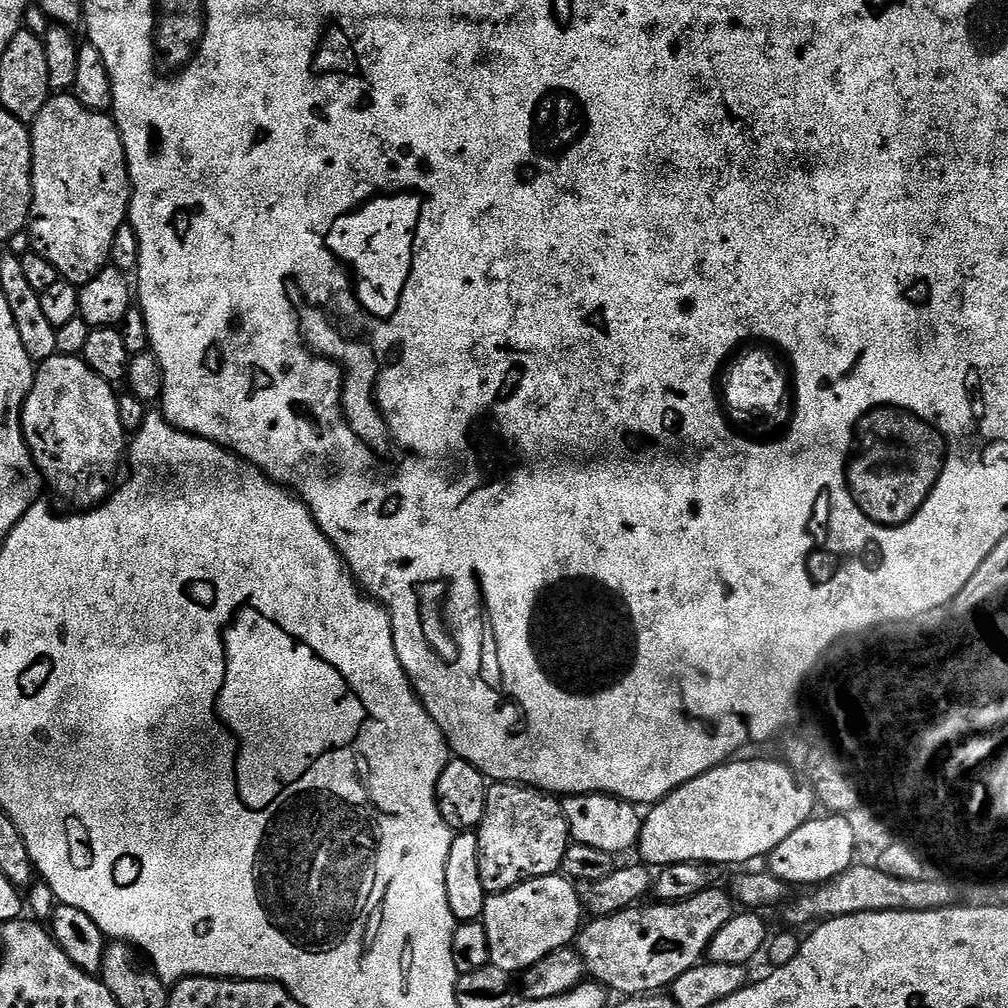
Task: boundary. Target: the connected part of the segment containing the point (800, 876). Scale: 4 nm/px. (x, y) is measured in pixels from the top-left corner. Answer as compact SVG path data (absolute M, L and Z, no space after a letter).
M824 814L824 817L814 816L802 826L794 830L790 837L780 842L773 852L766 857L767 871L782 878L785 885L800 884L819 886L840 876L852 866L855 846L855 832L851 819L845 815Z

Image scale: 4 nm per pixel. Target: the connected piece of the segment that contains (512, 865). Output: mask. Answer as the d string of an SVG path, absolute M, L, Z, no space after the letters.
M503 782L493 783L488 788L476 837L478 878L482 878L482 886L488 894L505 892L539 876L557 875L570 843L559 799L526 784Z

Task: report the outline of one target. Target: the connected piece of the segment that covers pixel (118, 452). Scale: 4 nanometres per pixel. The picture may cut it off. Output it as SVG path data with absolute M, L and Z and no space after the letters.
M59 354L51 356L50 359L43 361L35 369L32 378L32 388L28 392L28 396L24 399L24 410L20 414L20 423L24 425L24 440L28 444L28 449L32 455L32 460L36 464L36 470L40 473L43 483L48 484L65 500L71 507L76 510L91 510L104 503L110 495L110 487L108 483L112 480L112 475L116 472L116 467L121 467L122 457L126 452L126 433L122 422L118 422L118 392L113 385L108 384L102 378L98 378L98 374L94 374L94 370L90 370L90 366L86 366L86 362L80 356L61 356Z

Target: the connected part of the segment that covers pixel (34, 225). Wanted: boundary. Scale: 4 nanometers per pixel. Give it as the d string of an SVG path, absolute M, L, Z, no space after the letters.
M72 94L49 95L46 106L42 106L35 120L31 121L30 131L32 133L32 214L26 231L32 237L31 251L42 254L42 258L46 258L46 262L50 262L50 266L58 270L60 277L69 280L71 284L82 286L90 282L90 278L94 278L104 268L109 267L110 242L114 242L114 234L118 234L118 230L128 219L128 203L132 201L132 183L128 181L128 159L124 153L120 131L116 129L116 122L108 112L95 112L82 106L82 102L78 102Z

